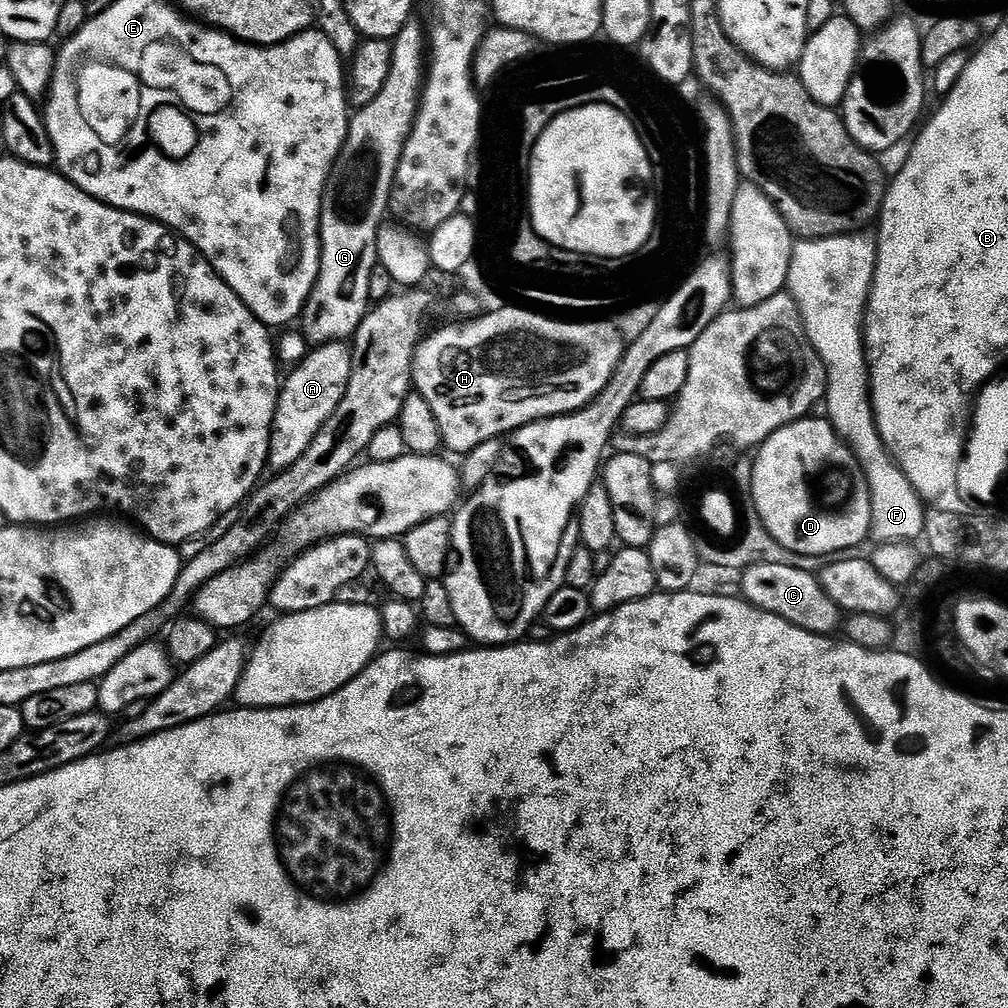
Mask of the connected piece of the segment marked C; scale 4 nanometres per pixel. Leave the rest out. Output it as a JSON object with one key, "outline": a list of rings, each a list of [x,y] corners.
{"outline":[[[755,564],[743,569],[741,576],[744,576],[740,580],[740,588],[744,591],[741,592],[743,599],[759,611],[769,612],[771,616],[782,618],[818,636],[828,636],[835,628],[837,631],[841,627],[841,609],[824,593],[824,588],[813,573],[790,566]]]}

